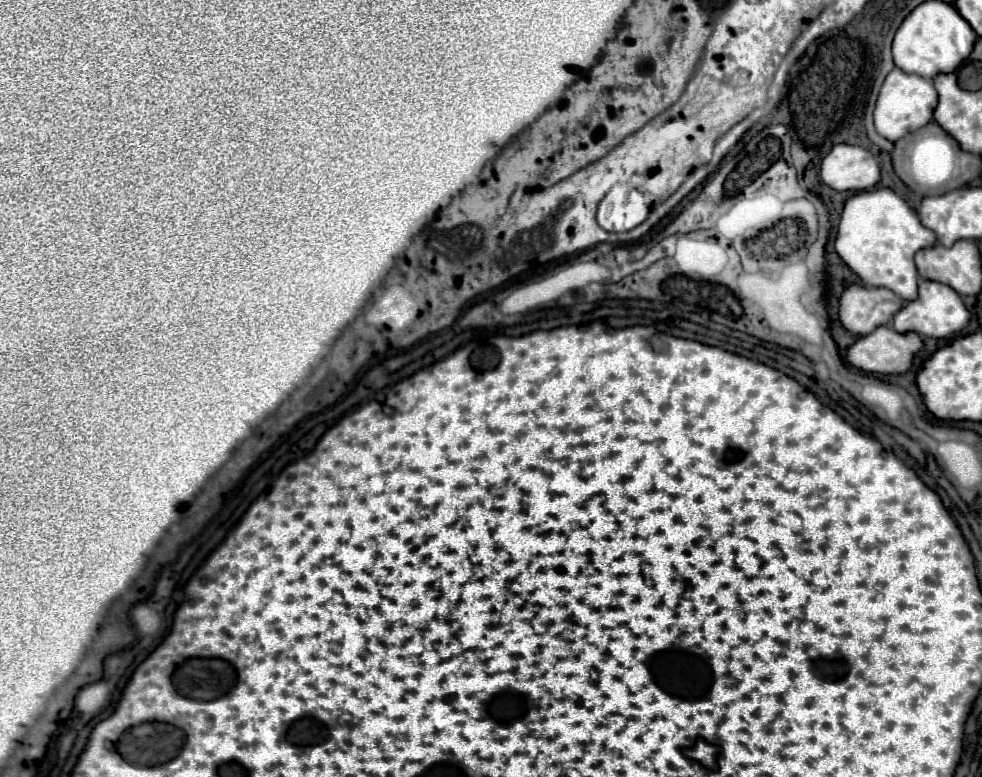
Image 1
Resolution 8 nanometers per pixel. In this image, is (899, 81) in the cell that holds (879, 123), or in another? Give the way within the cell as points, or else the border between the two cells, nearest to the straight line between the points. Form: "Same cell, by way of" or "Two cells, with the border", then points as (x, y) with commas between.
Same cell, by way of (889, 102)

